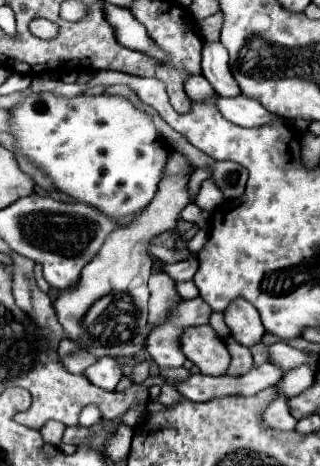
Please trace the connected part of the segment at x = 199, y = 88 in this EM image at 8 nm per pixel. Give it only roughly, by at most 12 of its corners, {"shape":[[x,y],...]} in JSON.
{"shape":[[202,74],[190,76],[184,88],[192,102],[206,102],[216,94]]}

